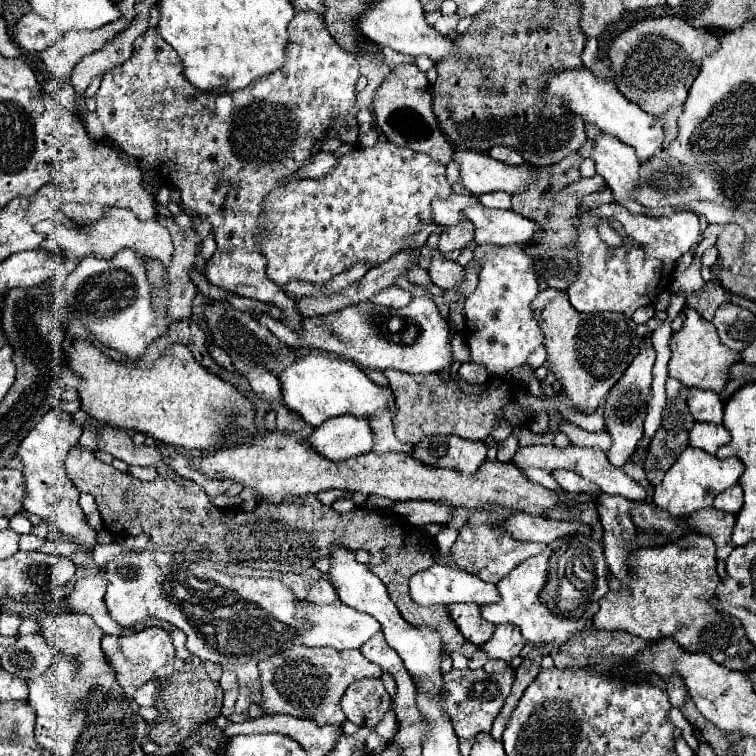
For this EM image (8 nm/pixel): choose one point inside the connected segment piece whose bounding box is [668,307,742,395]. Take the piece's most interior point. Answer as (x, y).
(699, 361)

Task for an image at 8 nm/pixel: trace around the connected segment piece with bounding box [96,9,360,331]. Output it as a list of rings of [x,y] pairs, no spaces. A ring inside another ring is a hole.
[[[328,9],[324,19],[316,13],[296,13],[294,21],[288,25],[284,65],[246,89],[224,95],[206,93],[190,85],[182,75],[176,51],[162,41],[158,29],[148,29],[134,41],[134,55],[120,67],[106,73],[96,93],[96,113],[104,131],[120,145],[120,149],[130,157],[162,167],[164,177],[180,191],[182,203],[210,221],[218,249],[202,267],[208,281],[234,295],[276,305],[282,311],[282,323],[292,331],[300,329],[302,317],[296,311],[296,303],[282,291],[282,287],[266,277],[266,259],[258,249],[256,237],[258,215],[266,193],[282,185],[288,175],[292,175],[300,163],[312,155],[316,139],[322,137],[340,115],[346,115],[356,101],[354,85],[360,77],[356,57],[338,47],[324,25],[326,17],[332,17]]]

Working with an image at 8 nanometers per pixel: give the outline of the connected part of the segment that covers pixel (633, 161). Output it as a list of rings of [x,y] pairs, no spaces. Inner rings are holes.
[[[598,133],[598,137],[594,139],[590,159],[596,163],[596,173],[602,175],[608,187],[612,189],[614,202],[634,201],[632,189],[640,183],[640,161],[636,159],[632,147],[608,133]]]

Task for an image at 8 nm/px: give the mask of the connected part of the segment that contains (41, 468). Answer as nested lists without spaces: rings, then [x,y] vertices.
[[[60,407],[48,411],[38,425],[24,437],[24,441],[20,443],[18,455],[24,461],[24,477],[26,477],[26,497],[24,497],[24,509],[28,513],[34,513],[42,519],[46,519],[48,523],[56,525],[64,535],[68,535],[74,543],[78,543],[78,547],[86,553],[92,553],[94,545],[96,545],[96,531],[90,527],[90,523],[86,521],[80,505],[78,505],[78,497],[80,491],[68,481],[66,473],[64,473],[64,457],[68,453],[68,449],[78,443],[82,435],[82,427],[78,427],[72,419],[70,413],[62,411]]]

